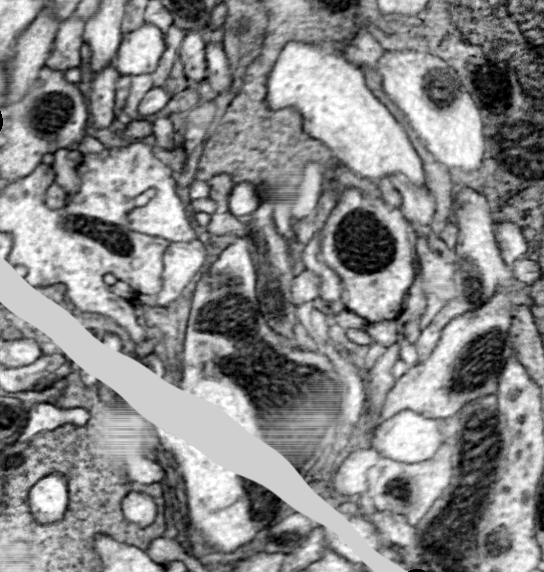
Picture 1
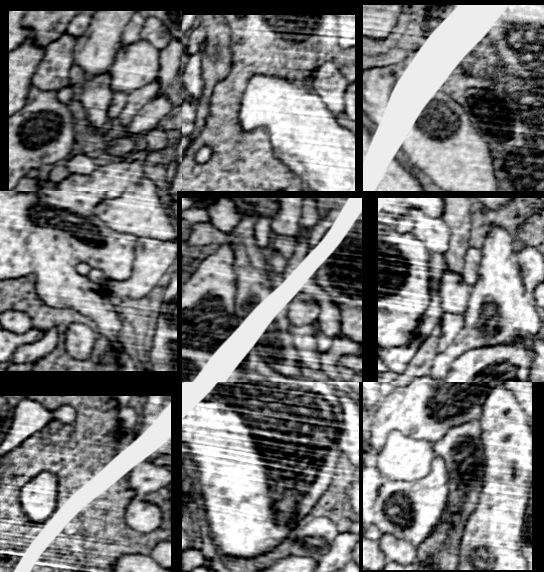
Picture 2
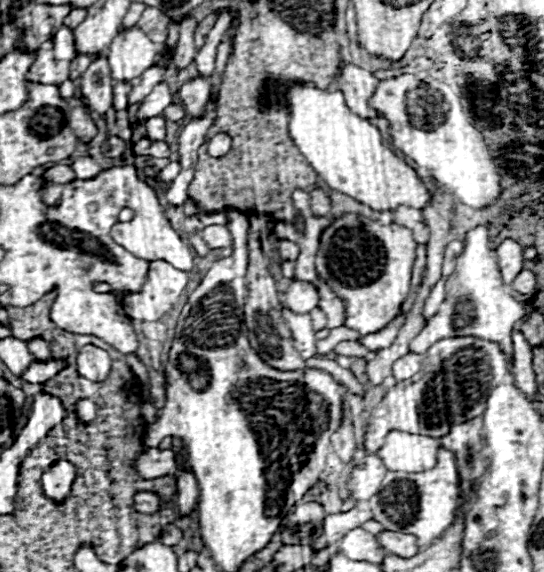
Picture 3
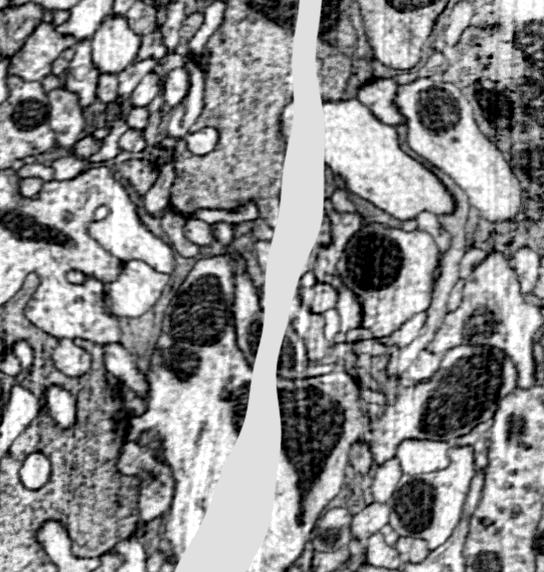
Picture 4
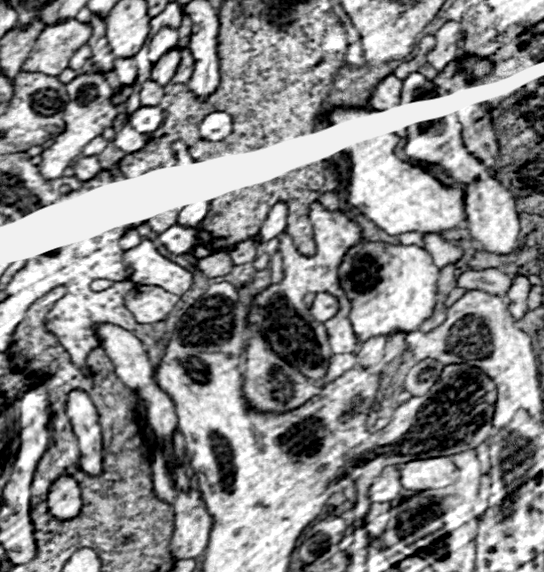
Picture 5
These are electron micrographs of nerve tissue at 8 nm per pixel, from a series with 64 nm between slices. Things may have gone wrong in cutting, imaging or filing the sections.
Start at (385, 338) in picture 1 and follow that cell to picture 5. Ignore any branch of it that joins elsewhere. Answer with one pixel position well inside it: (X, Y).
(478, 330)

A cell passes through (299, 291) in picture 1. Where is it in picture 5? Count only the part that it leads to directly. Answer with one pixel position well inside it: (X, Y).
(325, 307)

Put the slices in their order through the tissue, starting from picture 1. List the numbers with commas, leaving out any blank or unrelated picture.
1, 2, 3, 4, 5

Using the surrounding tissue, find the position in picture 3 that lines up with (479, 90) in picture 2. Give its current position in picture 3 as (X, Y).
(466, 75)

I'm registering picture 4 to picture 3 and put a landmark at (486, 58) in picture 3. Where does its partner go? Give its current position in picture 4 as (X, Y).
(495, 60)

